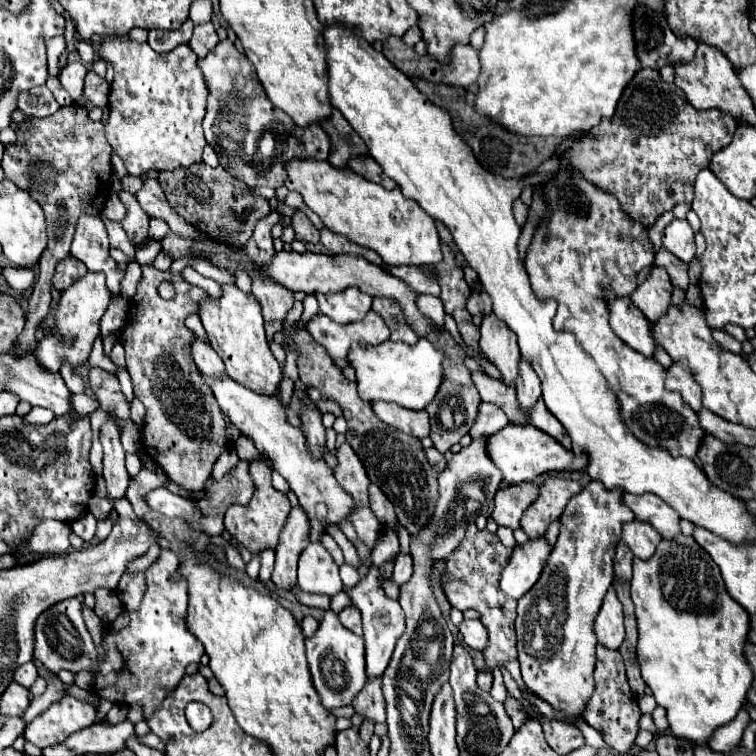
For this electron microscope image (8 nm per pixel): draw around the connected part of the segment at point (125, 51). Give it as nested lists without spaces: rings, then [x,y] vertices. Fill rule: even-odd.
[[[106,37],[100,43],[98,57],[108,61],[114,69],[110,113],[104,125],[106,139],[124,161],[128,173],[172,171],[202,163],[202,149],[206,147],[202,119],[206,115],[208,91],[194,51],[190,51],[188,45],[178,45],[174,51],[156,53],[146,43]]]

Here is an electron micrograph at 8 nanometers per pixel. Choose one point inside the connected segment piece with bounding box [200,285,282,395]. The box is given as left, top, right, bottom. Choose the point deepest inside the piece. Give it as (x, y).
(234, 324)

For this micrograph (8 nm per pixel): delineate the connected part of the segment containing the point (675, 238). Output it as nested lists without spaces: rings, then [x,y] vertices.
[[[674,219],[668,223],[662,231],[662,247],[666,247],[670,253],[674,253],[678,259],[690,263],[694,259],[696,243],[694,243],[694,231],[688,225],[686,219]]]

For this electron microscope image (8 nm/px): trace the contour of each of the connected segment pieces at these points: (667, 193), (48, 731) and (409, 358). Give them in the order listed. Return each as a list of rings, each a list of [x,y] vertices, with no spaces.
[[[640,69],[634,79],[626,85],[626,93],[622,93],[612,119],[604,119],[580,141],[576,141],[562,155],[562,165],[566,169],[576,169],[584,179],[592,181],[594,187],[614,195],[624,213],[628,213],[634,221],[650,227],[662,213],[672,211],[678,203],[692,203],[694,179],[698,171],[708,167],[710,157],[726,147],[736,133],[736,119],[722,111],[698,111],[694,109],[684,93],[672,85],[666,85],[660,75],[652,69]]]
[[[64,697],[40,713],[30,725],[26,725],[24,737],[36,747],[54,747],[70,737],[74,731],[90,727],[96,717],[96,709],[74,697]]]
[[[388,339],[376,347],[350,347],[348,355],[348,363],[356,371],[358,393],[364,401],[392,401],[406,409],[424,409],[434,399],[442,381],[442,359],[442,353],[428,339],[420,339],[416,345]]]

